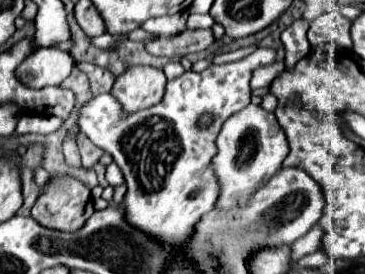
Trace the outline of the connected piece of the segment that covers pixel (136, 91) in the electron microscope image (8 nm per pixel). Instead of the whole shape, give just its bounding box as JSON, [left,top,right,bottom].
[112,65,166,111]

